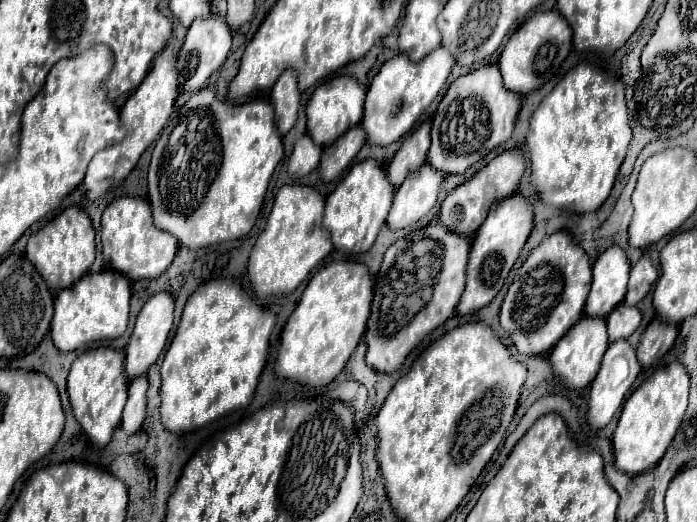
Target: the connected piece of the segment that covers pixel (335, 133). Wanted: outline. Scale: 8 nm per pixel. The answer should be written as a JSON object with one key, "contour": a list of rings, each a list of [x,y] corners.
{"contour":[[[334,76],[326,82],[322,82],[310,96],[308,104],[306,104],[306,128],[308,128],[308,136],[320,144],[332,144],[334,140],[338,140],[338,136],[342,136],[342,132],[350,130],[354,124],[358,124],[362,120],[362,110],[364,110],[364,88],[358,86],[358,82],[350,76]]]}

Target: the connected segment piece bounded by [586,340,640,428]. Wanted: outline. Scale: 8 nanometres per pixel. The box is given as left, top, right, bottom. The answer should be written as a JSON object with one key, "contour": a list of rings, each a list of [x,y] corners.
{"contour":[[[618,340],[614,344],[610,344],[610,348],[606,350],[606,354],[602,358],[602,366],[600,366],[600,370],[598,370],[592,386],[590,386],[586,420],[588,420],[588,424],[592,428],[604,428],[612,420],[612,416],[622,406],[628,390],[632,388],[638,372],[640,372],[640,364],[636,360],[636,348],[628,340]]]}

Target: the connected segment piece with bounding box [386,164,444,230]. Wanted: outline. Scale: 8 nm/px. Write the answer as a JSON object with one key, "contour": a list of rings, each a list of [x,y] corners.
{"contour":[[[424,164],[418,172],[412,172],[394,194],[394,204],[386,220],[388,228],[402,230],[426,216],[436,204],[442,180],[442,172],[430,168],[430,164]]]}

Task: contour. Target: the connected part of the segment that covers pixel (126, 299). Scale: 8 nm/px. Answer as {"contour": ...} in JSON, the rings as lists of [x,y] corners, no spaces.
{"contour":[[[102,270],[96,274],[88,272],[74,286],[64,288],[54,300],[54,318],[52,318],[52,326],[50,326],[54,346],[60,352],[72,352],[72,350],[78,350],[90,342],[120,338],[128,326],[128,310],[130,310],[130,282],[126,276],[122,276],[114,270]]]}

